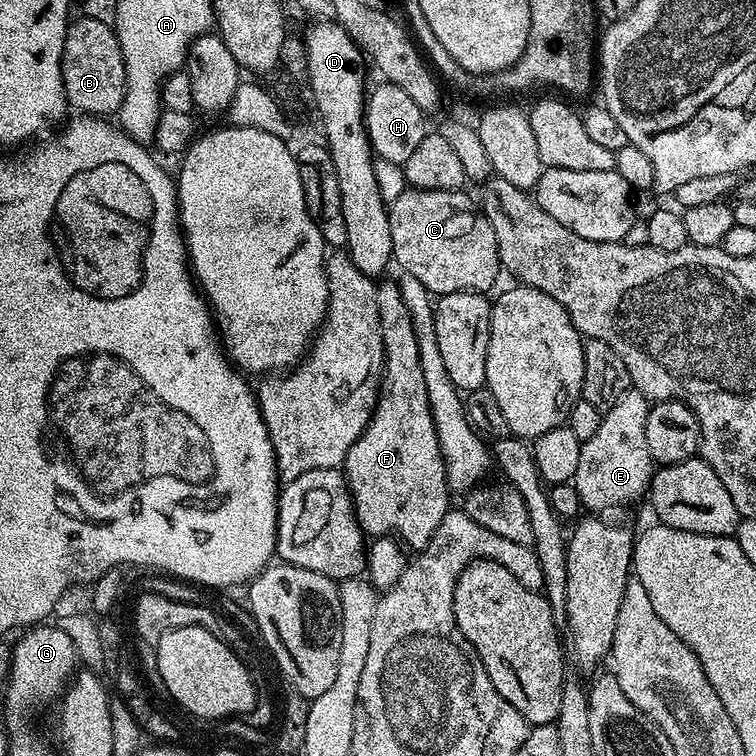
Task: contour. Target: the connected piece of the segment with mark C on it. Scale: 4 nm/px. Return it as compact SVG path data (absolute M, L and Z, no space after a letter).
M407 190L399 195L398 200L390 204L390 238L392 239L392 259L405 272L409 272L422 282L432 294L445 296L451 292L487 293L488 287L502 272L500 256L496 252L496 239L490 222L479 207L472 205L467 191L422 192Z

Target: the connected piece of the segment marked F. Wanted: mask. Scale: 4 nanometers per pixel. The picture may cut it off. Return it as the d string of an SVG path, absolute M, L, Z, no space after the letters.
M381 279L376 284L378 326L384 347L384 379L380 385L380 398L376 401L376 409L372 411L366 430L346 454L342 471L348 482L348 493L352 495L352 504L356 507L356 521L359 522L360 529L369 537L395 537L405 549L419 550L427 546L438 530L442 518L450 511L450 489L422 365L419 362L414 323L397 281L388 279Z

